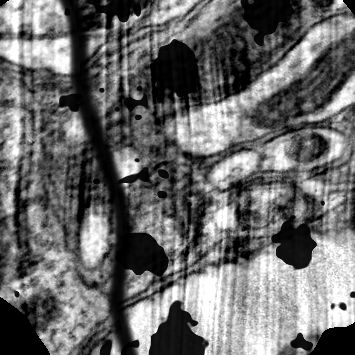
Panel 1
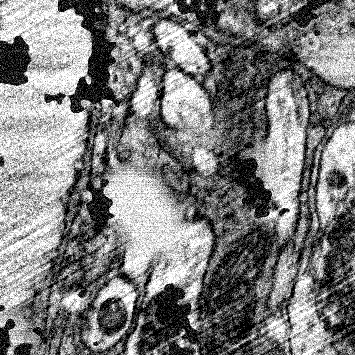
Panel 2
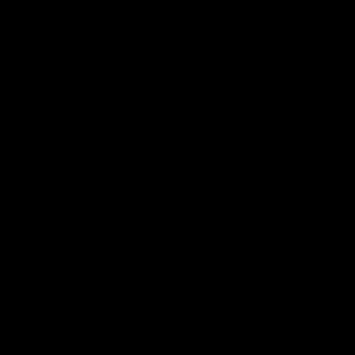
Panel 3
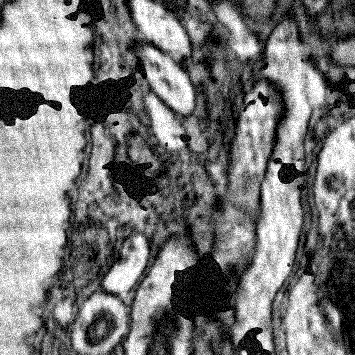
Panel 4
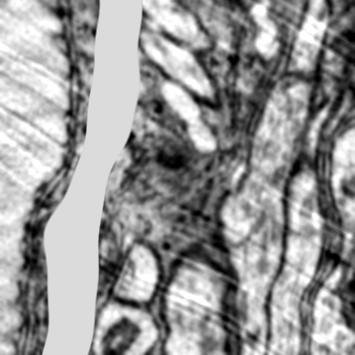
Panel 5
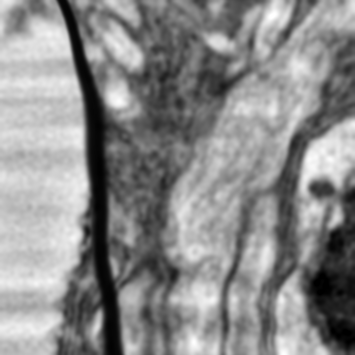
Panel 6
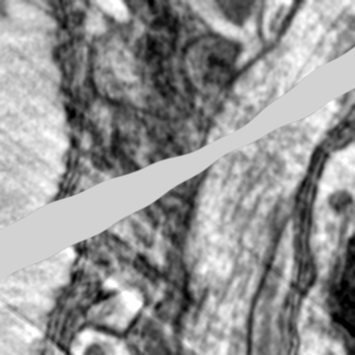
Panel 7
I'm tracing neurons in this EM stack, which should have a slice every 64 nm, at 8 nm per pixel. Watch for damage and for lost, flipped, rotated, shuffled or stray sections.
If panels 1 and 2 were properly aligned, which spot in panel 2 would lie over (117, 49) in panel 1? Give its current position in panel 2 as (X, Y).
(306, 229)

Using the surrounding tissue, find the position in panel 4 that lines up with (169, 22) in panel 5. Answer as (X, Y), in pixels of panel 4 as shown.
(145, 19)

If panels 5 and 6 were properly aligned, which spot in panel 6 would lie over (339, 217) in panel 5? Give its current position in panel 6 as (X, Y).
(302, 215)

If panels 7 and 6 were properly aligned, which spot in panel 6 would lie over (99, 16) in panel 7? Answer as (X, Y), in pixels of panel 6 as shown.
(99, 45)

